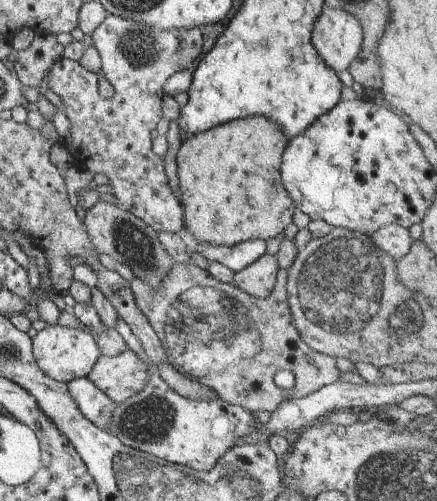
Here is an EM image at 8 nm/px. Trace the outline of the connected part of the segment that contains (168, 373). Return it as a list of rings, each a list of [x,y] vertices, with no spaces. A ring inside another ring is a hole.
[[[168,362],[158,365],[157,369],[162,380],[164,380],[172,390],[175,390],[184,398],[204,402],[219,398],[216,391],[202,384],[199,379],[193,379],[192,377],[187,377],[185,374],[178,372]]]

